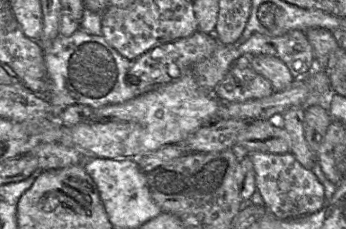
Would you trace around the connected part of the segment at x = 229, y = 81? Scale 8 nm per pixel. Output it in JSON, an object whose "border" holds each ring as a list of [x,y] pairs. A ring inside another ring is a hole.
{"border":[[[233,65],[224,79],[214,89],[221,102],[246,102],[270,96],[272,84],[251,67]]]}

